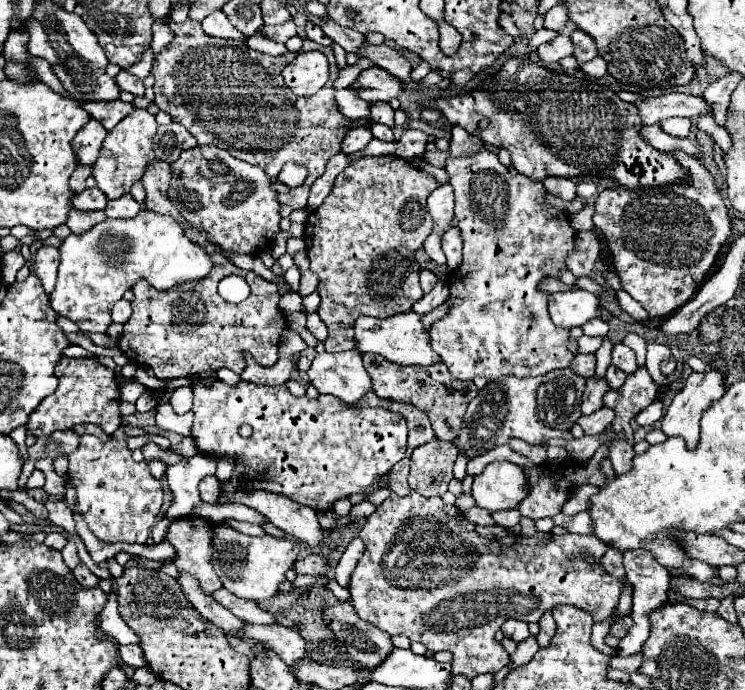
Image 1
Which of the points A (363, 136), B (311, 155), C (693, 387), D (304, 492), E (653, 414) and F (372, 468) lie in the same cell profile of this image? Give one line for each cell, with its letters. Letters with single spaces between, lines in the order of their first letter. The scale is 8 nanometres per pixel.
A
B
C
D F
E

